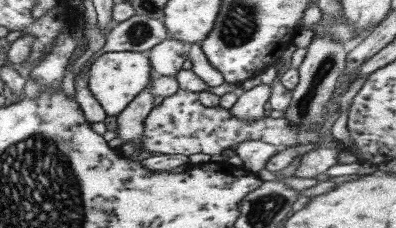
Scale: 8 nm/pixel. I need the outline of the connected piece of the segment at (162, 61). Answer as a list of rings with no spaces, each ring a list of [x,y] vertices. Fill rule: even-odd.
[[[168,38],[152,48],[150,66],[158,76],[175,76],[188,60],[191,46],[180,40]]]

